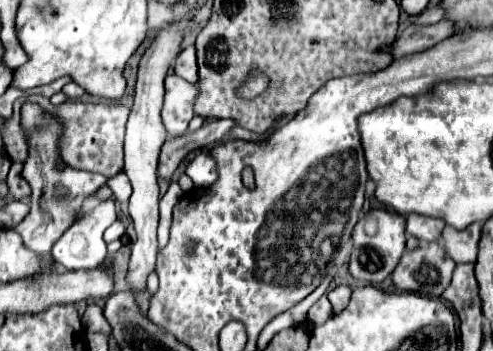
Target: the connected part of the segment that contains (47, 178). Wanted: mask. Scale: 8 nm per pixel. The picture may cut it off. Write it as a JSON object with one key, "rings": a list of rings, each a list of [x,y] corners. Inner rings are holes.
{"rings":[[[28,101],[24,105],[22,125],[26,129],[46,125],[42,129],[42,133],[32,137],[32,149],[24,163],[22,175],[28,181],[28,185],[32,187],[32,197],[30,197],[30,213],[16,227],[16,231],[24,239],[24,247],[42,259],[42,269],[38,271],[42,275],[42,273],[52,273],[52,269],[54,269],[54,257],[52,257],[54,243],[62,237],[62,233],[70,227],[70,223],[74,223],[76,215],[82,211],[84,201],[88,197],[92,197],[102,185],[106,185],[108,179],[100,173],[74,169],[62,161],[60,149],[62,149],[62,139],[64,139],[64,127],[62,127],[62,119],[58,119],[58,115],[52,117],[52,115],[44,113],[38,103]],[[48,131],[52,131],[52,135],[46,135]]]}

